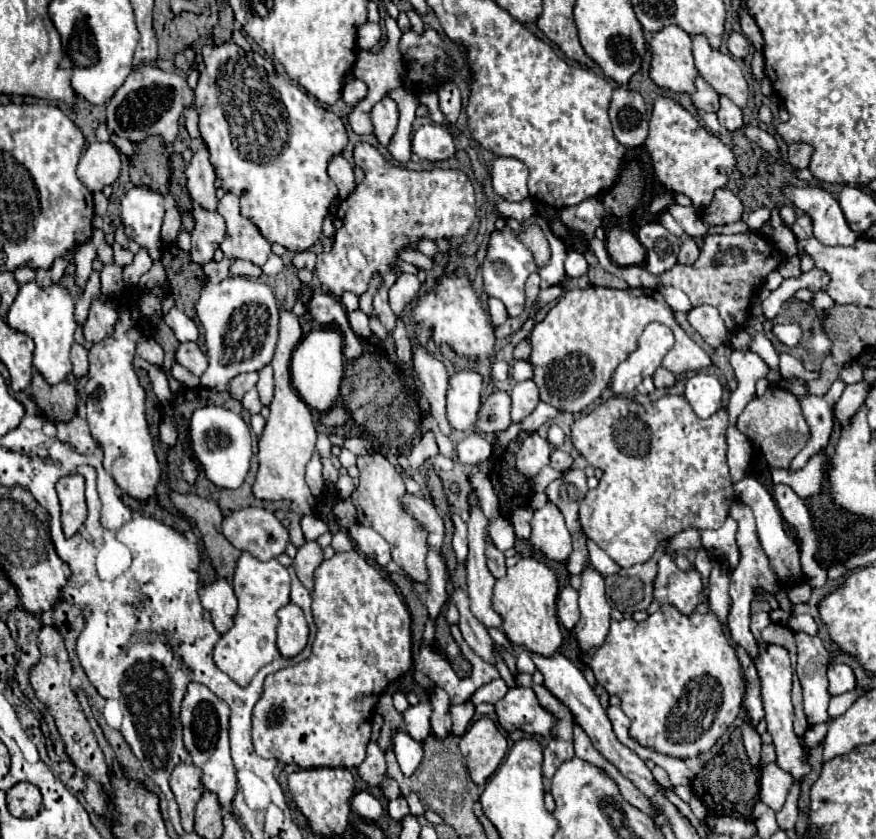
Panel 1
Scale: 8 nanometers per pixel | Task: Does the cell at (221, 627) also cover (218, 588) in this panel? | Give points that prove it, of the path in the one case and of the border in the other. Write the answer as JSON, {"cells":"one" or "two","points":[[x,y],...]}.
{"cells":"one","points":[[221,615]]}

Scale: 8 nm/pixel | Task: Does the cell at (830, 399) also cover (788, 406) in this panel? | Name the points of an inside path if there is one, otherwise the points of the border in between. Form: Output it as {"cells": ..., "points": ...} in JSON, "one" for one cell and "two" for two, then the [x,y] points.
{"cells":"two","points":[[788,469],[794,457],[809,441],[809,427],[802,415],[797,396]]}

